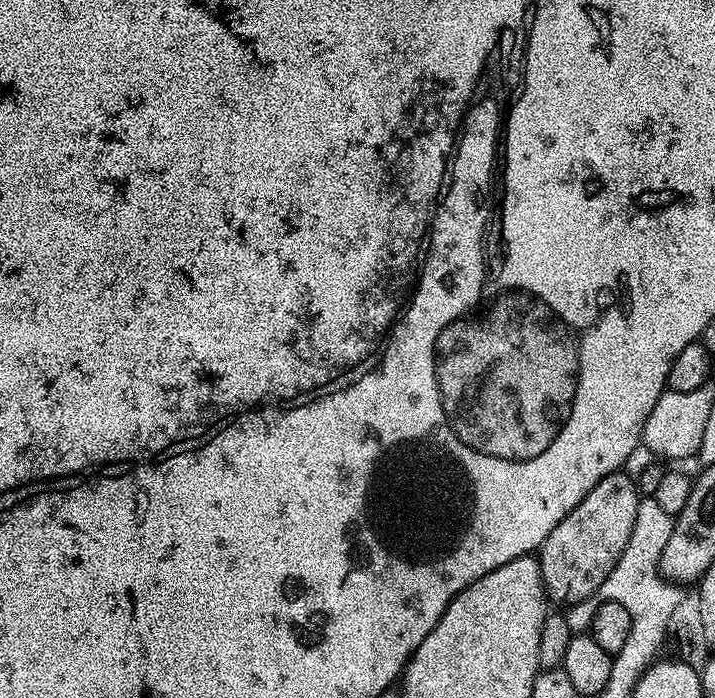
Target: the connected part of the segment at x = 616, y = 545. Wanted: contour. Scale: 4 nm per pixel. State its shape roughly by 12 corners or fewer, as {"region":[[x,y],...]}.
{"region":[[602,478],[540,545],[553,605],[595,597],[642,499]]}

